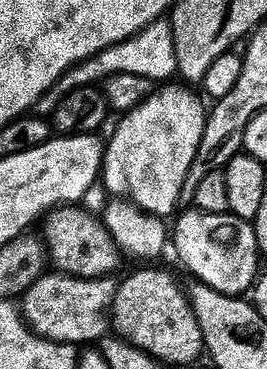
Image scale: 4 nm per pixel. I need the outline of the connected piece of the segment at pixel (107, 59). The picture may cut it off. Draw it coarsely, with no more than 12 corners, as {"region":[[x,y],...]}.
{"region":[[169,21],[110,46],[63,76],[66,92],[131,73],[178,74]]}

